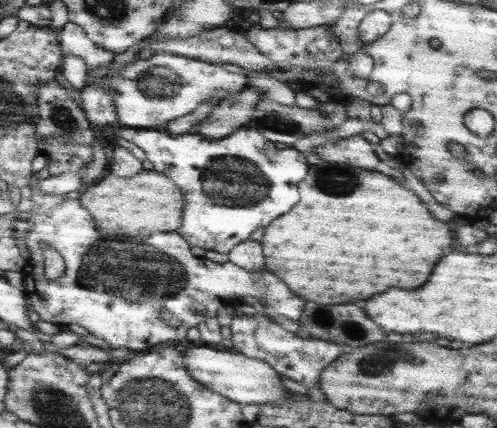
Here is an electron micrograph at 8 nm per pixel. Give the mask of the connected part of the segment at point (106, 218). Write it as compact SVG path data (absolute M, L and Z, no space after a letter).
M143 170L137 172L133 178L117 178L105 171L102 179L94 185L89 184L79 192L79 204L91 216L97 232L101 236L115 234L115 236L149 236L149 232L165 232L179 228L179 216L183 200L179 190L171 184L169 178Z

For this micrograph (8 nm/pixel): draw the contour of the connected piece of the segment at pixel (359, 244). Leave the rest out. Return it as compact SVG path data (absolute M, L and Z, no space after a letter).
M341 163L309 165L297 184L299 202L283 216L273 220L261 238L265 268L275 272L285 286L303 300L315 304L341 304L365 300L387 288L419 288L431 274L437 260L449 252L453 232L423 206L423 202L393 182L389 176Z

